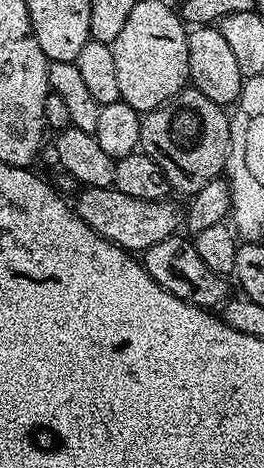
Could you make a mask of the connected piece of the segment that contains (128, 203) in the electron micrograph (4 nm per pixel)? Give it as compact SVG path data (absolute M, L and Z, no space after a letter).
M90 186L80 191L82 194L75 201L77 214L85 223L109 242L130 252L143 252L151 248L151 244L159 244L159 240L167 240L178 233L179 210L170 200L160 202L148 202L139 200L135 196L127 196L123 192L114 190L112 186L107 188L95 188Z

